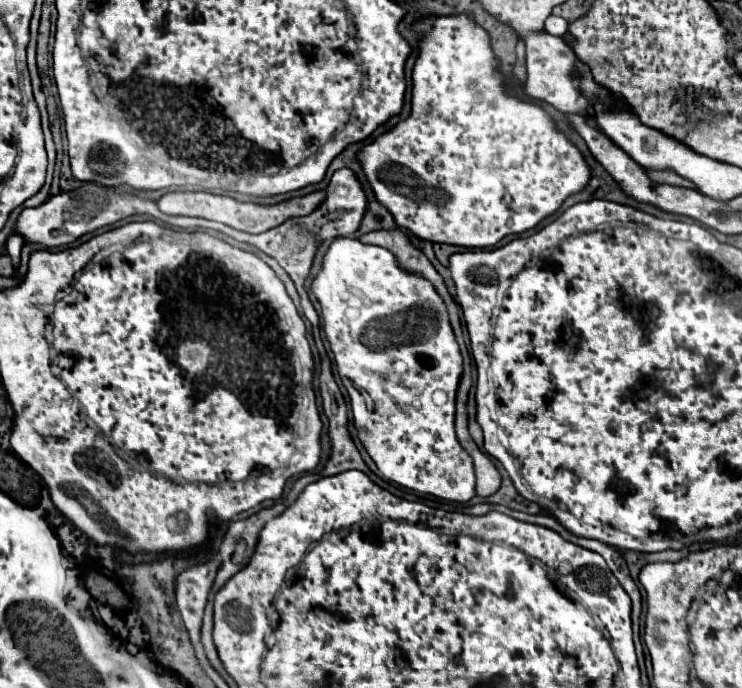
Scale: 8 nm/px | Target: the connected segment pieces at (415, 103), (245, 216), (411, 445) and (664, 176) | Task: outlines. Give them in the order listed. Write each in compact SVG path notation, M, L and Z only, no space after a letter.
M472 14L422 16L410 24L410 30L418 36L418 58L412 68L412 112L410 112L412 116L408 116L408 120L406 118L400 120L392 130L380 134L374 142L364 144L356 156L374 190L376 200L394 216L394 222L400 228L406 228L414 236L428 242L456 244L456 246L468 246L468 248L488 248L500 242L508 234L520 234L534 228L544 218L554 214L570 194L576 194L588 186L588 182L592 180L592 168L582 156L582 152L576 148L576 144L568 140L562 130L556 128L554 118L540 104L528 102L528 100L522 100L521 97L504 92L503 76L496 68L498 59L492 52L490 36L488 32L484 32L480 24L476 24Z
M168 192L158 200L158 206L164 214L184 214L184 216L202 216L208 220L224 222L232 228L244 230L244 232L266 232L274 226L280 226L284 220L292 216L304 216L310 214L320 202L324 200L324 192L312 192L306 196L288 198L278 204L254 204L254 202L240 202L236 198L230 198L228 194L212 194L212 192Z
M336 238L326 252L324 262L322 262L322 270L314 278L310 290L314 292L314 296L322 304L324 332L330 342L330 350L334 352L334 360L336 360L338 372L342 376L342 384L346 386L346 390L350 394L350 406L352 406L352 414L354 414L354 424L358 428L358 436L360 436L364 448L368 450L368 454L372 456L372 460L376 462L378 470L382 472L384 480L396 482L404 488L420 492L420 494L432 494L442 500L468 502L474 496L474 468L472 468L472 458L462 450L462 446L456 440L456 432L454 432L454 398L456 398L456 386L458 386L460 374L462 374L462 356L460 356L458 342L456 342L454 332L448 322L448 310L446 310L442 298L432 288L432 284L418 274L410 274L410 272L404 272L402 268L398 268L394 256L386 248L368 246L356 238Z
M648 170L648 174L650 174L650 178L654 180L654 182L664 182L664 184L676 184L676 186L686 186L686 188L694 188L688 180L684 180L684 178L680 178L678 174L674 174L674 172L654 172L654 170Z

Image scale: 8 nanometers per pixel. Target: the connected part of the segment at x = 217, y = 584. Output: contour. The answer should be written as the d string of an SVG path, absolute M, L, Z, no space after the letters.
M224 562L222 564L222 568L218 570L218 576L216 576L216 580L214 580L214 588L216 590L220 590L226 582L228 582L228 578L232 578L236 572L240 572L240 568L242 568L244 564L232 564L232 562Z

